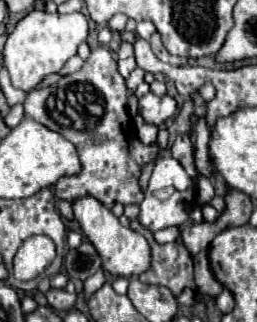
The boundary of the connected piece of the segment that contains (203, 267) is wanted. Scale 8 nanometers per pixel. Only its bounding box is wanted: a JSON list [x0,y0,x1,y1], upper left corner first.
[194,250,222,296]

